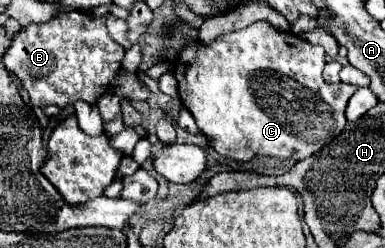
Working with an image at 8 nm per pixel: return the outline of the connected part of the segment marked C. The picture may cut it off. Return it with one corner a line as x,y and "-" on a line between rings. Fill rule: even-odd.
266,21
264,23
254,23
242,31
234,31
230,35
222,35
218,37
214,43
210,45
202,45
198,41
190,41
184,51
180,53
180,59
176,61
176,69
174,69
174,75
178,79
178,93
180,93
180,101
182,105
192,113
192,117
196,119
202,135
206,137
208,145
218,151
220,155
224,157
230,157
230,159
236,159
236,161
242,161
242,163
248,163
252,159
268,159
268,157
274,157
274,159
294,159
294,161
302,161
310,155
314,155
316,151
320,151
324,145
328,145
336,135
340,135
340,131
346,127
346,117
344,117
344,107
350,99
350,95
358,89
358,87
352,87
352,85
344,85
344,83
336,83
336,85
330,85
324,81
322,77
322,69
324,69
324,63
326,63
326,53
322,47
318,45
310,45
306,41
302,41
298,35
294,33
280,33
276,31
274,27
270,27

